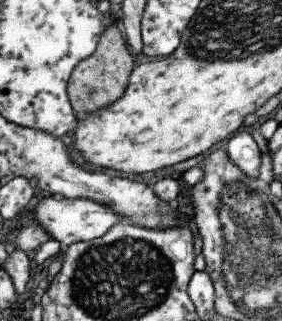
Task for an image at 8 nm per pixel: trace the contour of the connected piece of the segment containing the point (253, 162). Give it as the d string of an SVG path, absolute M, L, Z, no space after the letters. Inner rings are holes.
M242 131L233 135L225 147L232 163L240 167L247 176L258 177L261 152L251 133Z

